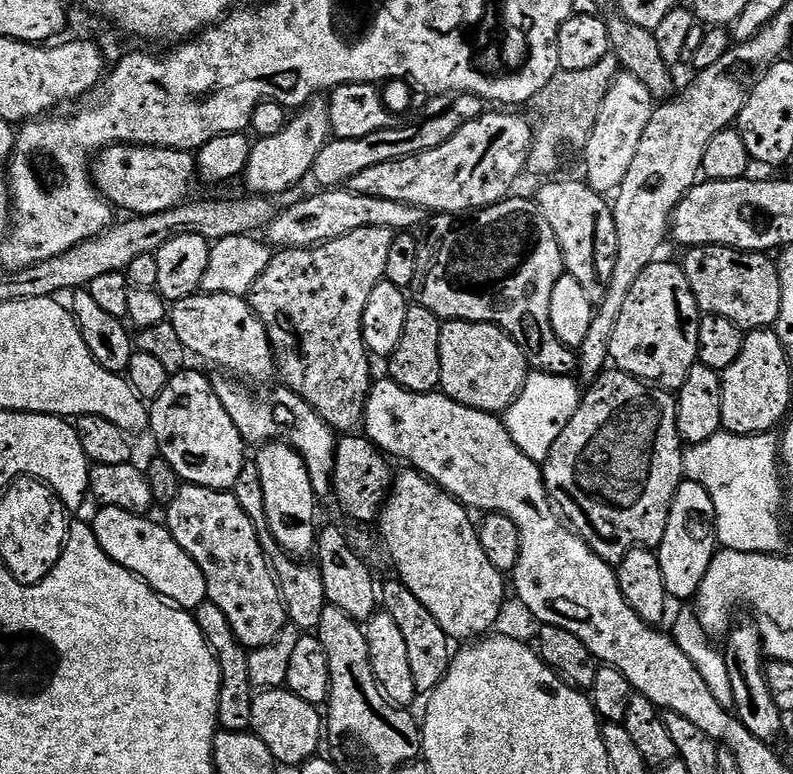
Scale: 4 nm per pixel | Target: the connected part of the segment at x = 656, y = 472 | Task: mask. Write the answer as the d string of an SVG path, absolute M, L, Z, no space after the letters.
M605 370L597 380L591 381L589 388L592 389L581 395L577 413L562 430L562 434L558 435L558 440L554 442L554 446L550 447L549 456L542 463L544 485L548 491L548 499L558 509L561 517L567 521L572 531L588 543L595 556L602 558L607 564L616 566L631 548L659 549L662 538L666 534L666 522L670 514L670 506L674 502L674 494L686 478L684 475L684 448L678 434L676 398L671 391L649 386L645 381L619 370Z

